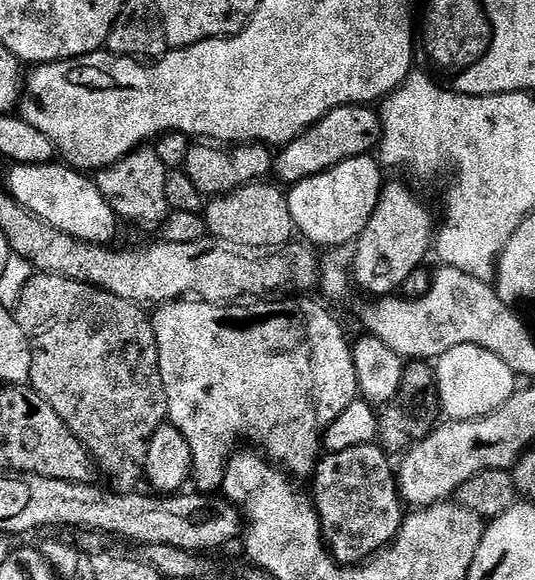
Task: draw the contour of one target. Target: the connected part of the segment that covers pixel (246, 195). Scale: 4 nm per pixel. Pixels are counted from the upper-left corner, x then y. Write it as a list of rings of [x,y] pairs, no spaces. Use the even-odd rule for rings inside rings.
[[[259,181],[244,185],[227,195],[211,198],[204,207],[209,234],[243,249],[285,247],[295,238],[296,228],[288,209],[287,192],[281,186],[278,187],[273,187],[270,181]]]

